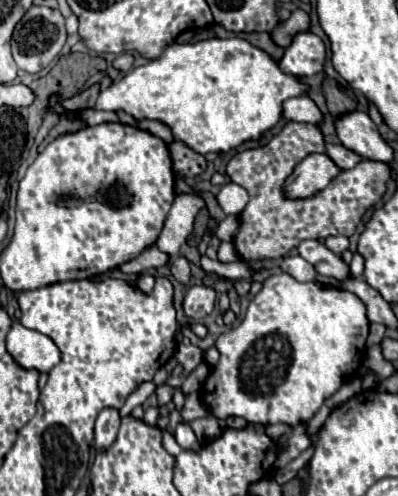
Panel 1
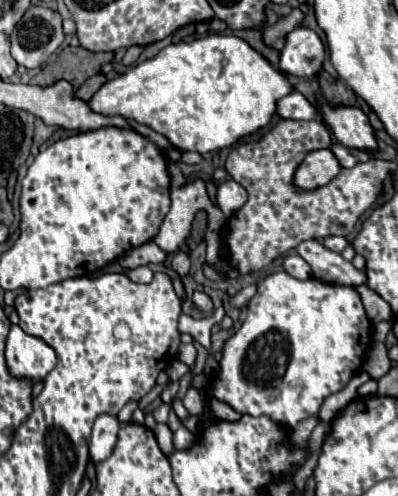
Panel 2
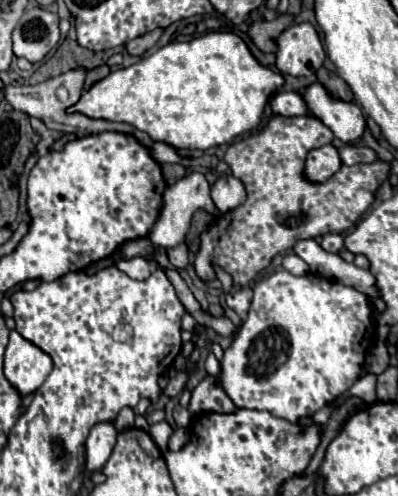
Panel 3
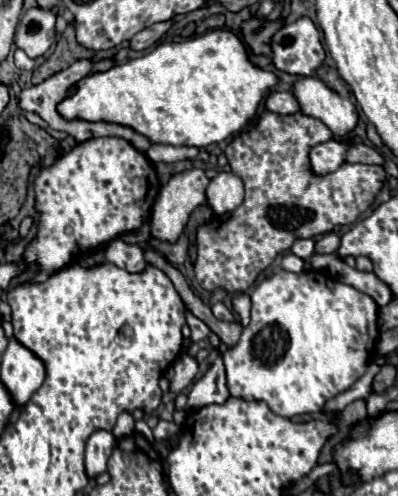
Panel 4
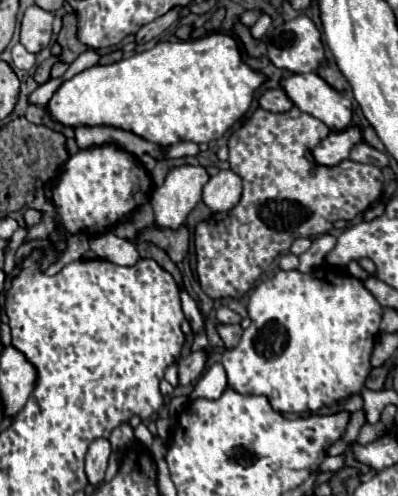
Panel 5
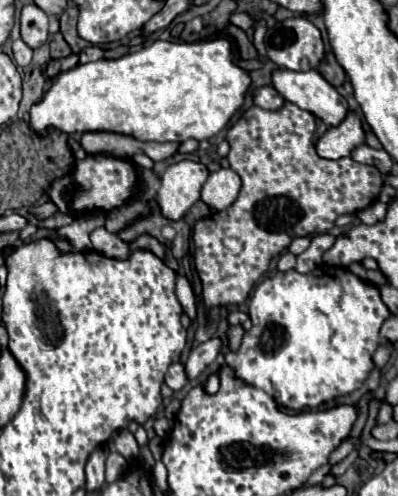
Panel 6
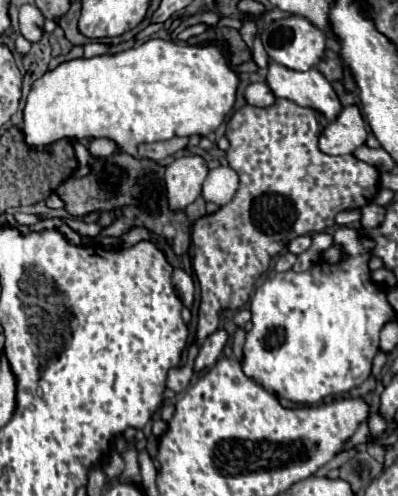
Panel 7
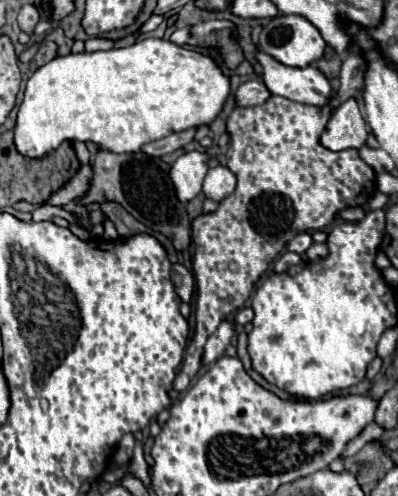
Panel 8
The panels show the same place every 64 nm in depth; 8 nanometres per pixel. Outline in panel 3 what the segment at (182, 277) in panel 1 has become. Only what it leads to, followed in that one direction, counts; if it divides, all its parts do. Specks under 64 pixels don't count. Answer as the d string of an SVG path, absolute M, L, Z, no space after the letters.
M184 242L178 244L176 248L168 248L166 254L168 254L168 260L172 262L174 268L184 268L188 264L188 246Z

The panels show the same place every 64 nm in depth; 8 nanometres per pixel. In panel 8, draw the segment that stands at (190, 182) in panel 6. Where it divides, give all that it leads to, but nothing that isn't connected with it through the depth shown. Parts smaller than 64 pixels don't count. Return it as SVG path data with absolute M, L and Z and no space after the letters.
M192 150L182 154L170 168L170 176L174 182L176 194L180 196L180 202L190 202L202 190L204 176L208 172L208 164L204 160L208 160L204 152Z

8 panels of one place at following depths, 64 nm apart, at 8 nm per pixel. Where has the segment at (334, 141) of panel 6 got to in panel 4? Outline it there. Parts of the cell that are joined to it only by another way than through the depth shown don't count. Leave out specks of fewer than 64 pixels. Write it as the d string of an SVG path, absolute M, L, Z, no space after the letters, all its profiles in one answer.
M336 138L314 146L310 150L310 160L312 160L314 172L316 174L334 172L346 160L346 150L348 150L348 142L336 140Z

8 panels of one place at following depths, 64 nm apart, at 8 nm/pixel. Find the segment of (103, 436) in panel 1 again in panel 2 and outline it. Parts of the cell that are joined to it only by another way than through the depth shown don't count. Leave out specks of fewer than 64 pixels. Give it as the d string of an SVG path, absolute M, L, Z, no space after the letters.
M104 414L104 416L96 418L94 428L92 428L92 436L90 436L90 442L88 442L92 464L98 464L112 454L118 430L120 430L120 424L118 424L116 416Z

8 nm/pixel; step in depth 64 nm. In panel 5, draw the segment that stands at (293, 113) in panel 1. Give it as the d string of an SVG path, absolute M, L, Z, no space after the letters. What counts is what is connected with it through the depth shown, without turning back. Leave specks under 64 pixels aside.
M266 90L266 92L258 98L258 104L260 104L264 110L270 110L270 112L286 112L288 108L292 108L290 98L288 98L282 90Z

